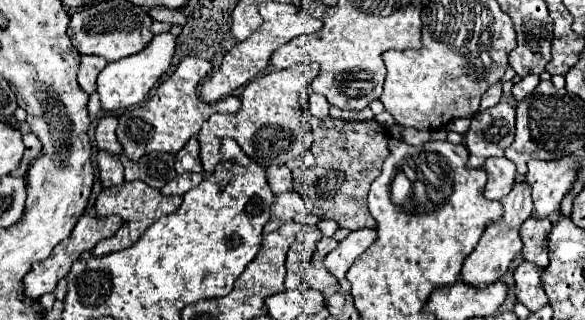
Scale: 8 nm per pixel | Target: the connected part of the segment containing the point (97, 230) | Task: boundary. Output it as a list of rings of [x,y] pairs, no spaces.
[[[83,214],[83,216],[79,218],[79,222],[75,224],[71,236],[69,236],[67,240],[63,240],[61,244],[57,244],[57,246],[53,248],[53,252],[51,252],[49,258],[45,258],[45,260],[41,260],[41,262],[35,262],[35,264],[31,266],[31,270],[25,274],[23,282],[25,282],[25,292],[27,292],[27,296],[33,298],[33,300],[37,300],[37,298],[41,298],[43,294],[53,292],[55,286],[57,286],[57,282],[69,274],[71,264],[73,264],[83,252],[91,252],[93,246],[95,246],[99,240],[103,240],[103,238],[111,238],[121,226],[123,226],[123,220],[121,220],[119,216],[99,218],[99,216]]]

